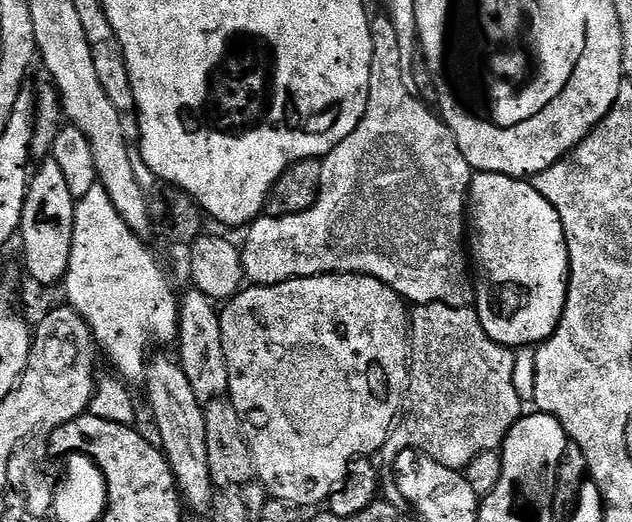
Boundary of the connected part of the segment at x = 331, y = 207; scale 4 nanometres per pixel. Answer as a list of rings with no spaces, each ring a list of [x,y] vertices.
[[[379,16],[371,18],[374,55],[370,59],[370,95],[366,103],[366,111],[362,115],[358,127],[354,127],[354,131],[350,131],[350,135],[346,135],[346,139],[342,139],[342,143],[338,143],[328,153],[328,156],[323,158],[320,198],[309,209],[301,213],[288,213],[285,217],[261,215],[247,226],[248,238],[242,241],[244,275],[252,285],[277,285],[290,279],[321,277],[327,273],[361,273],[386,283],[399,297],[404,298],[405,302],[411,303],[413,306],[429,305],[437,301],[450,307],[466,309],[476,300],[476,286],[473,274],[470,272],[470,257],[466,252],[468,184],[472,181],[474,171],[466,163],[444,118],[425,105],[410,88],[409,78],[406,76],[406,59],[398,47],[398,31],[394,31],[394,23],[388,16]]]

